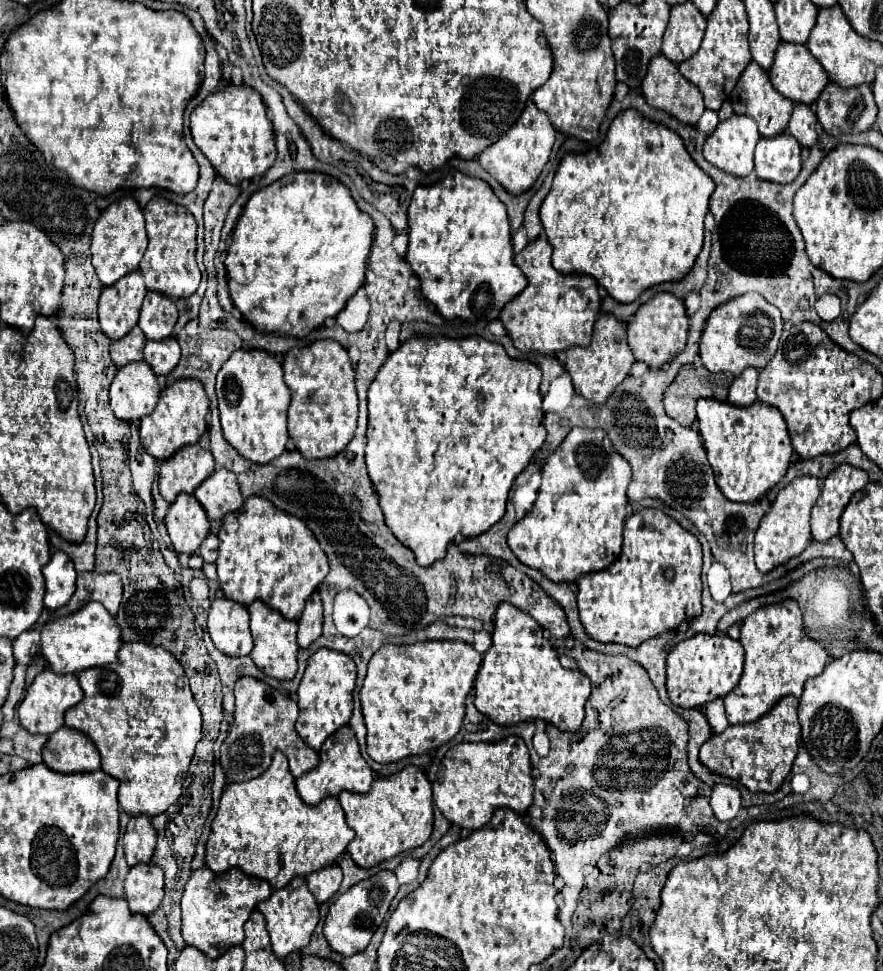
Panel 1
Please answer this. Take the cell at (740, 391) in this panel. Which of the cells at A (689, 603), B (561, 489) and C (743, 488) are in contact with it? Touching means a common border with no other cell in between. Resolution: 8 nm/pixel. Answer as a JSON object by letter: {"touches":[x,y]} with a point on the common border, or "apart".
{"A":"apart","B":"apart","C":{"touches":[739,405]}}

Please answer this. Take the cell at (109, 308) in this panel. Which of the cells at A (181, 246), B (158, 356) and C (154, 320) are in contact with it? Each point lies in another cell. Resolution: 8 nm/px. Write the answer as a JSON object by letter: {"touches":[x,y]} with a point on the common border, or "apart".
{"A":{"touches":[143,278]},"B":"apart","C":{"touches":[141,307]}}

